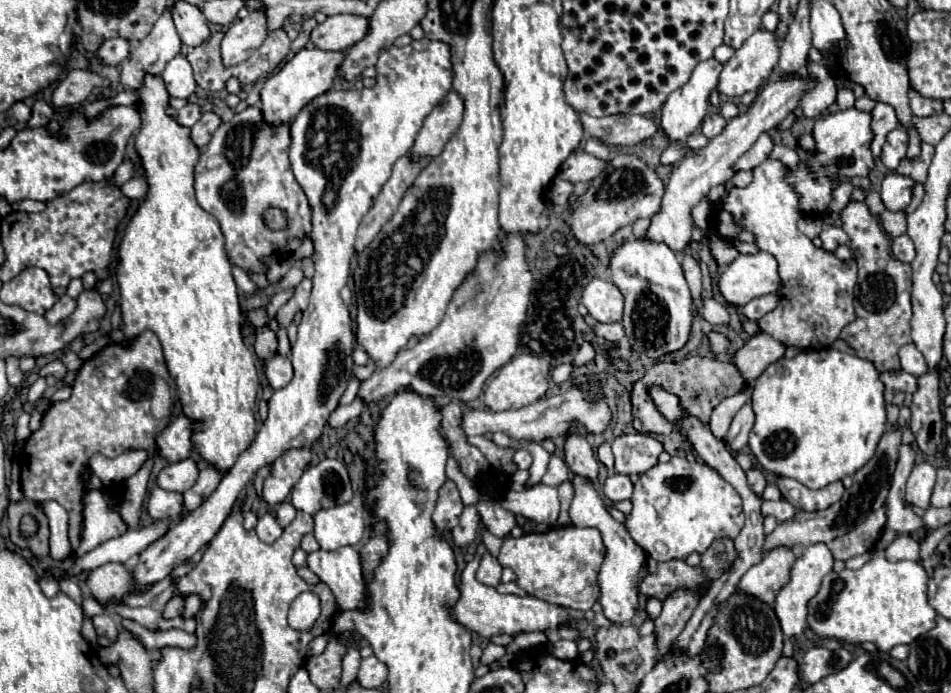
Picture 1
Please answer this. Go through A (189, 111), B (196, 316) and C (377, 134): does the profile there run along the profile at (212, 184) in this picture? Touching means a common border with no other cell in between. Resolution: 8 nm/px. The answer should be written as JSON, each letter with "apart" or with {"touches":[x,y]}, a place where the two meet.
{"A":"apart","B":{"touches":[209,211]},"C":{"touches":[297,180]}}

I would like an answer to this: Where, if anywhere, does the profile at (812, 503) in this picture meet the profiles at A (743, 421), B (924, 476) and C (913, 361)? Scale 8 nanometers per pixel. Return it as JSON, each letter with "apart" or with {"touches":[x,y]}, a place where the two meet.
{"A":"apart","B":"apart","C":"apart"}

